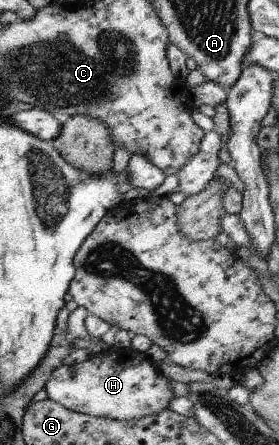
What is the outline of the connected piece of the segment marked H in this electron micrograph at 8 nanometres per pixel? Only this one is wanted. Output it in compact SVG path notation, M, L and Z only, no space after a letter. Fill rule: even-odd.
M105 350L92 354L78 364L63 364L54 368L43 388L48 399L68 410L96 418L129 421L166 410L168 402L174 398L172 383L143 356Z

